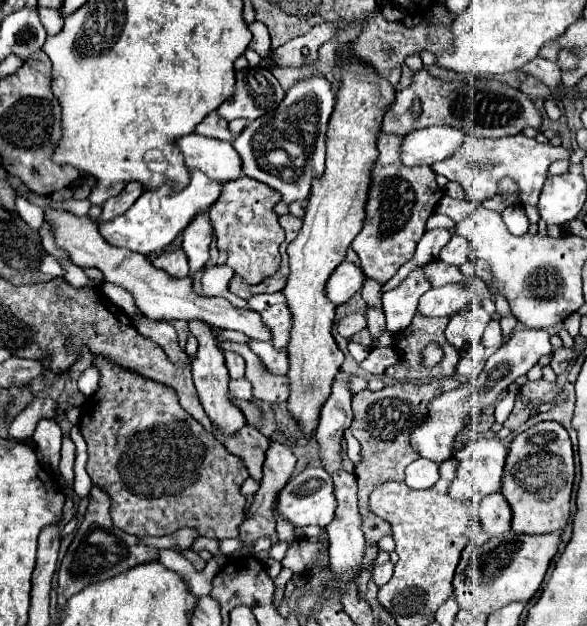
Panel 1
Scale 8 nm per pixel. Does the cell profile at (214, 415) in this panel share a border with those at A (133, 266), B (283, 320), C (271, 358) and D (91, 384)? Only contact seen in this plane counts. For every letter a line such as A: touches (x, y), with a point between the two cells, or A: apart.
A: touches (201, 320)
B: apart
C: apart
D: apart

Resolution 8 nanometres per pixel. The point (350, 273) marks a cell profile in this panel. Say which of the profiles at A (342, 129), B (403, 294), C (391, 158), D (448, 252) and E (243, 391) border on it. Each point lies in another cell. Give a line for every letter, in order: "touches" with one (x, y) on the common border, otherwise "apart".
A: touches (327, 283)
B: apart
C: touches (364, 272)
D: apart
E: apart

